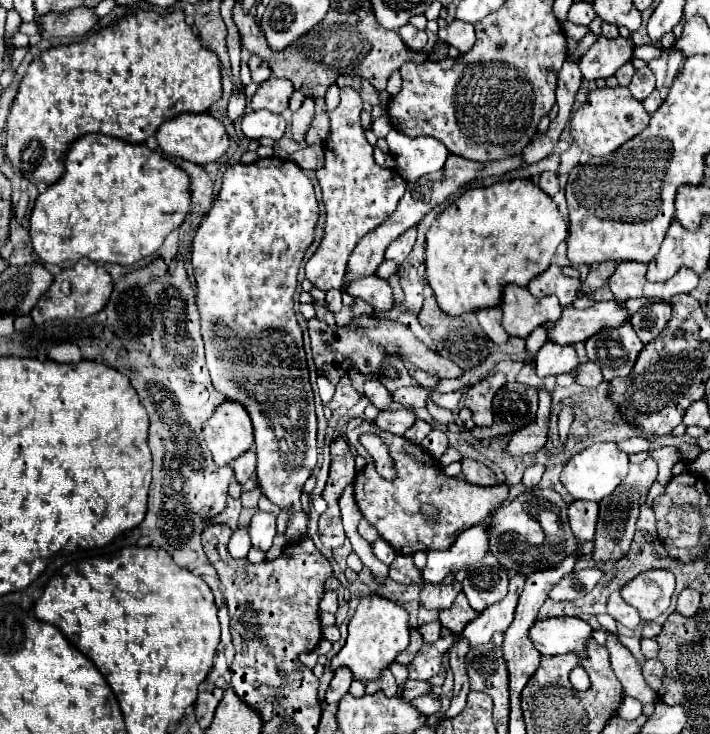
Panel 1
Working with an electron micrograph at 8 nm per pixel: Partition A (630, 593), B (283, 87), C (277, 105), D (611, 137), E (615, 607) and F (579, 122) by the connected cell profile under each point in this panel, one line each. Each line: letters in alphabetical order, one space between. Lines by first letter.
A
B C
D F
E

